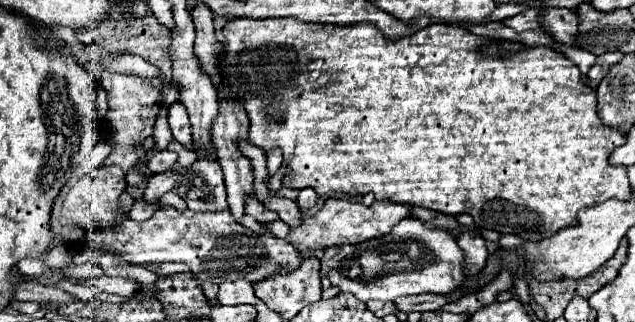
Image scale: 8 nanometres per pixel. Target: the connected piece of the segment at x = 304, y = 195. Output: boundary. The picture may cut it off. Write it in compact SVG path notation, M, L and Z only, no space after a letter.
M301 189L297 197L297 205L303 209L311 209L317 203L317 193L313 189Z

